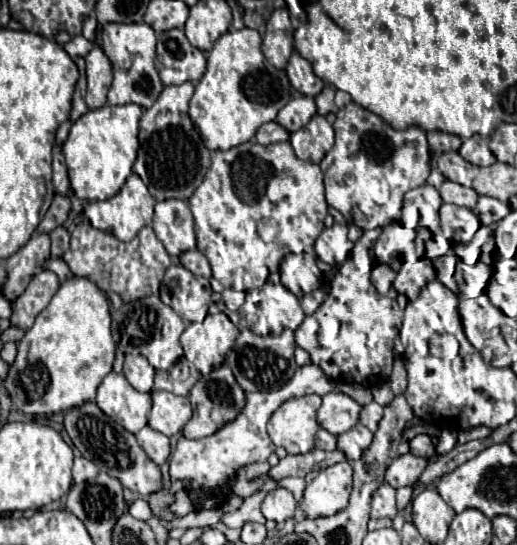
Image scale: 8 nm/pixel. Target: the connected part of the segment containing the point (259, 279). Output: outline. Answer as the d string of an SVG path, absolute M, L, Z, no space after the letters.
M246 141L230 151L214 151L212 165L202 185L188 199L196 221L198 251L202 251L210 261L212 277L216 277L224 287L250 291L266 283L268 268L272 272L278 270L287 253L314 252L314 241L322 233L324 217L328 213L322 177L320 167L316 163L300 161L288 141L266 147L256 141Z

